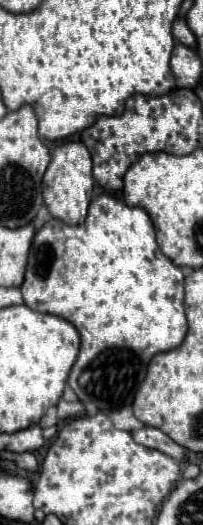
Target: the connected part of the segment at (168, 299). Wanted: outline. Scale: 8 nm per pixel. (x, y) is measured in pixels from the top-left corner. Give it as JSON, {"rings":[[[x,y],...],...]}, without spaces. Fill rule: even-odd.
{"rings":[[[103,193],[91,201],[83,227],[71,227],[59,219],[47,221],[33,237],[25,279],[19,289],[29,309],[63,317],[75,325],[81,337],[81,349],[67,383],[81,403],[93,403],[103,413],[129,407],[145,379],[151,357],[179,347],[187,335],[183,271],[159,251],[149,215],[139,207],[125,205],[113,195]]]}

